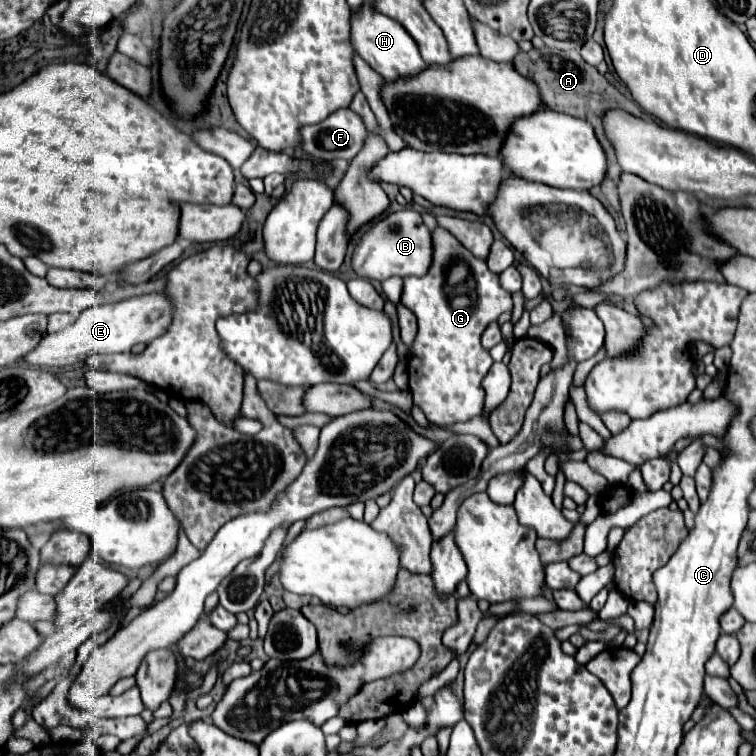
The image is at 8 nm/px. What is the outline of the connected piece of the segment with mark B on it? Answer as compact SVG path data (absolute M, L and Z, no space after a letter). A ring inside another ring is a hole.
M399 210L371 222L367 232L359 238L353 252L353 270L369 280L387 280L391 276L423 276L431 268L433 242L431 232L415 210Z

